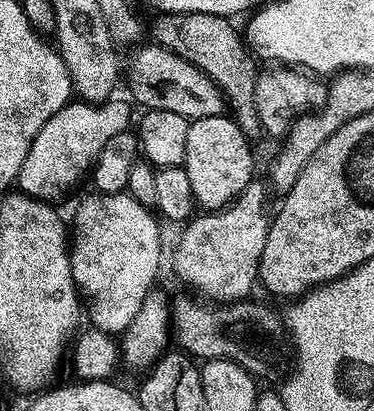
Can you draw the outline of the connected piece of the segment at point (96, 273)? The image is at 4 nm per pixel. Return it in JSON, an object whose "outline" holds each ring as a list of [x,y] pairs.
{"outline":[[[122,192],[119,194],[98,193],[93,197],[97,198],[87,199],[86,202],[78,208],[77,215],[73,218],[73,226],[71,222],[71,249],[69,251],[69,263],[71,264],[73,279],[77,285],[77,293],[81,295],[84,309],[87,311],[87,318],[89,314],[90,320],[93,321],[90,323],[92,323],[92,325],[98,330],[104,330],[107,334],[117,336],[128,328],[131,324],[131,320],[135,320],[139,308],[143,308],[143,302],[147,300],[149,291],[154,289],[156,282],[153,281],[156,280],[157,273],[161,270],[161,230],[157,227],[158,219],[155,217],[154,211],[150,209],[150,207],[139,204],[139,200],[132,198],[128,192]]]}

